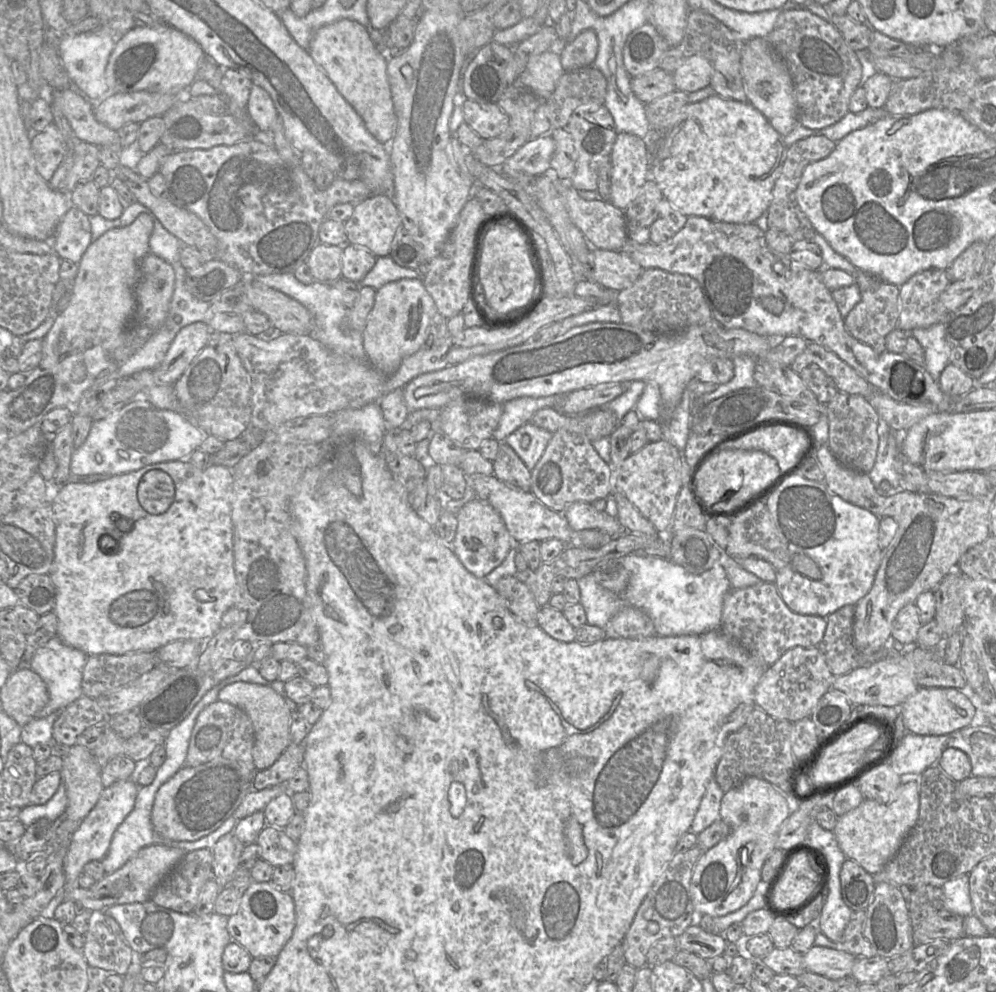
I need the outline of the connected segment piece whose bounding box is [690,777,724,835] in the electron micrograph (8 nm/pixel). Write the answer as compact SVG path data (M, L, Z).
M714 777L707 784L705 794L693 819L690 831L696 835L720 818L720 806L724 792Z

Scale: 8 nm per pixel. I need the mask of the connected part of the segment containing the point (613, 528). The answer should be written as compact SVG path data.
M575 502L570 505L562 514L574 533L582 530L599 530L600 532L607 535L608 541L610 541L626 532L620 524L618 518L608 515L606 511L597 511L591 503Z

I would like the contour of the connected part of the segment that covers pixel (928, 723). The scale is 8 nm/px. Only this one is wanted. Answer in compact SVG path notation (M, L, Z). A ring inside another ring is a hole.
M920 687L898 707L905 732L916 735L944 735L970 726L977 709L961 690Z

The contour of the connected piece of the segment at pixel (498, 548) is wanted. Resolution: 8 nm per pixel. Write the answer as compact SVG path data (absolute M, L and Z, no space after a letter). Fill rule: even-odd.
M475 498L456 514L458 527L450 544L464 567L477 578L484 579L506 558L514 541L500 514L488 502Z

